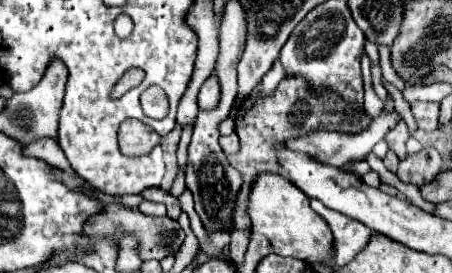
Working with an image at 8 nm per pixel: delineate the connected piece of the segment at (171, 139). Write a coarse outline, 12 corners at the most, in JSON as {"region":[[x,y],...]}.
{"region":[[182,126],[162,136],[166,174],[160,188],[170,190],[176,178],[176,148]]}

